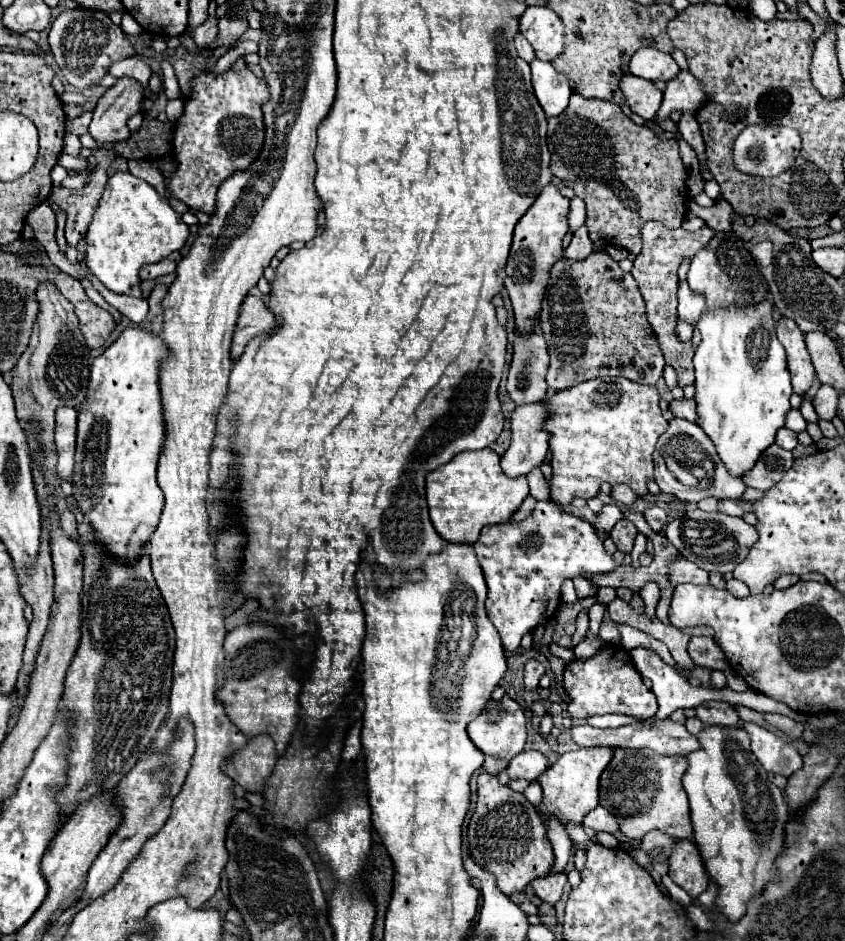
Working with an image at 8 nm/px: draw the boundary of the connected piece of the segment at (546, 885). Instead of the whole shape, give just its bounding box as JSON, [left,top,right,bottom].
[532,873,566,905]

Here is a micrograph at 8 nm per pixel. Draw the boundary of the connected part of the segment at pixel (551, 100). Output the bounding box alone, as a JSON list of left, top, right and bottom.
[530,59,572,117]

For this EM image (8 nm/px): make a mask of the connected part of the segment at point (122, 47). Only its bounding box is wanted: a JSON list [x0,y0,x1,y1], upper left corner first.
[48,9,134,89]

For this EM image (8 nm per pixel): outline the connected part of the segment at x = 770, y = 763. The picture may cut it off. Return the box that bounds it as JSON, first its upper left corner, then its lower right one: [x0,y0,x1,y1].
[744,723,802,777]

